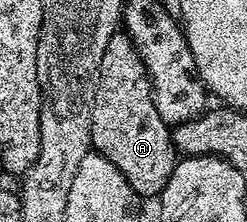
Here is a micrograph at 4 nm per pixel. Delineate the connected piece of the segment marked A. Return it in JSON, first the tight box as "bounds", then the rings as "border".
{"bounds":[92,31,178,199],"border":[[[118,31],[110,39],[110,43],[106,43],[100,74],[96,76],[96,94],[92,104],[92,149],[108,159],[125,176],[126,182],[140,199],[159,198],[160,192],[166,187],[170,175],[176,169],[178,154],[172,141],[172,129],[162,119],[162,115],[158,115],[146,67],[134,43],[123,31]]]}

